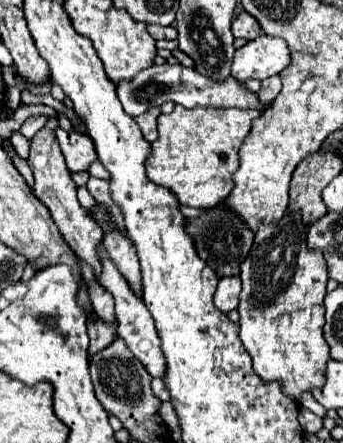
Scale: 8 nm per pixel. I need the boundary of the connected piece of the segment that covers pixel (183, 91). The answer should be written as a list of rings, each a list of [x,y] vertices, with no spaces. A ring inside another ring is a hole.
[[[162,64],[162,66],[150,66],[142,72],[138,72],[130,82],[118,82],[116,86],[118,100],[122,102],[126,114],[132,114],[134,118],[146,112],[152,106],[160,106],[168,100],[174,104],[180,104],[184,108],[196,108],[196,106],[216,106],[216,108],[226,108],[226,106],[236,106],[236,108],[256,108],[264,110],[264,106],[258,102],[254,92],[244,90],[236,78],[228,78],[226,82],[212,82],[210,78],[198,74],[194,68],[184,68],[180,64]]]

